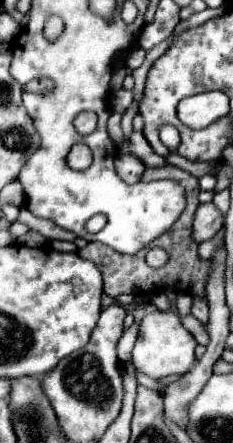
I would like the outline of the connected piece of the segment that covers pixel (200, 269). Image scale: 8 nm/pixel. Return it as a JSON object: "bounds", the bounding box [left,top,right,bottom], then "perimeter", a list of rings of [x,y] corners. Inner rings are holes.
{"bounds":[77,166,211,298],"perimeter":[[[163,166],[163,168],[147,168],[143,174],[143,182],[151,182],[151,180],[173,180],[179,182],[185,190],[185,198],[187,198],[187,206],[185,212],[179,216],[179,220],[175,222],[175,226],[171,226],[165,234],[161,234],[159,238],[155,238],[155,242],[145,248],[139,250],[133,256],[123,256],[117,254],[115,250],[111,250],[105,244],[99,242],[89,242],[85,248],[81,248],[77,254],[81,254],[81,258],[91,260],[99,266],[101,274],[103,274],[103,282],[105,282],[105,294],[109,294],[111,298],[117,298],[119,294],[135,294],[135,296],[145,296],[145,294],[155,294],[157,290],[165,290],[171,288],[175,292],[185,292],[185,294],[193,294],[193,296],[203,296],[205,298],[205,284],[211,272],[211,262],[209,260],[201,260],[197,254],[197,242],[193,242],[193,232],[191,232],[191,224],[193,224],[193,214],[199,206],[199,180],[195,176],[191,176],[189,172],[183,172],[175,166]],[[151,248],[163,248],[169,254],[169,260],[165,266],[161,268],[151,268],[145,262],[145,254]]]}

